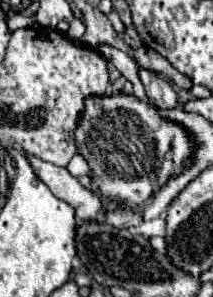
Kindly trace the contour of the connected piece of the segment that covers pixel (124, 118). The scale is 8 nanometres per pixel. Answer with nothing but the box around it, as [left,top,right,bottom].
[75,95,193,207]

